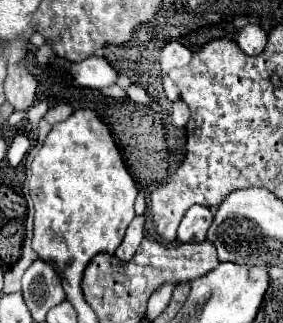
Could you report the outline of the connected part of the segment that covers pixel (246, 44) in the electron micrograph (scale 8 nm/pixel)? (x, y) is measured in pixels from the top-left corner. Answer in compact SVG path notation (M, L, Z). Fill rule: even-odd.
M246 25L242 29L236 31L234 41L238 43L238 47L246 53L246 55L260 55L266 47L266 31L258 25Z

